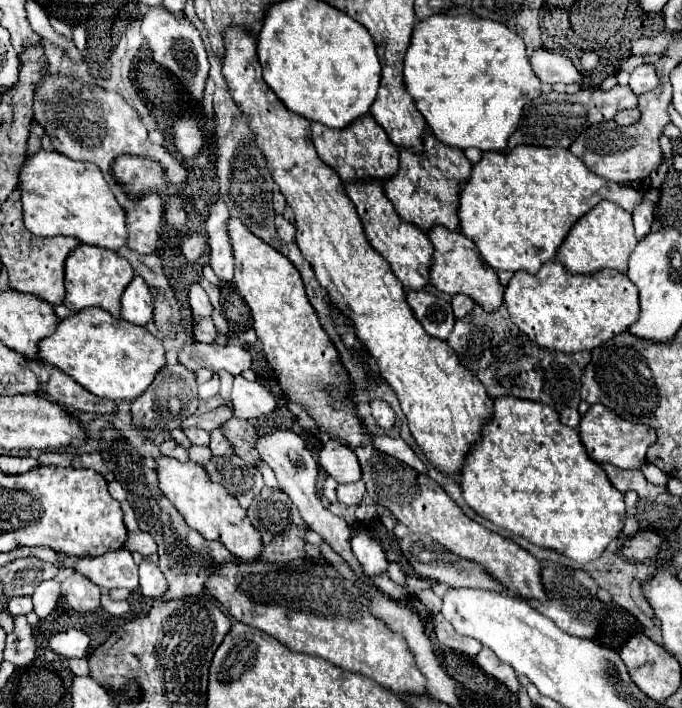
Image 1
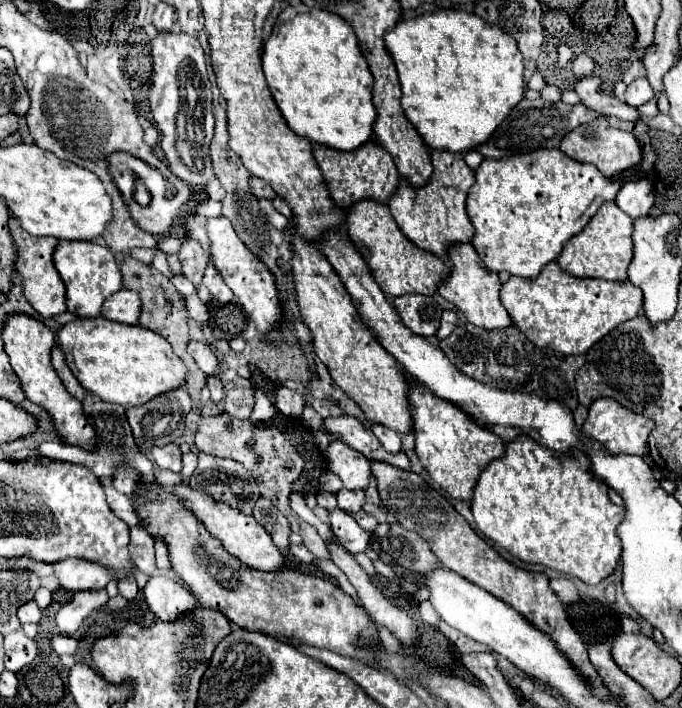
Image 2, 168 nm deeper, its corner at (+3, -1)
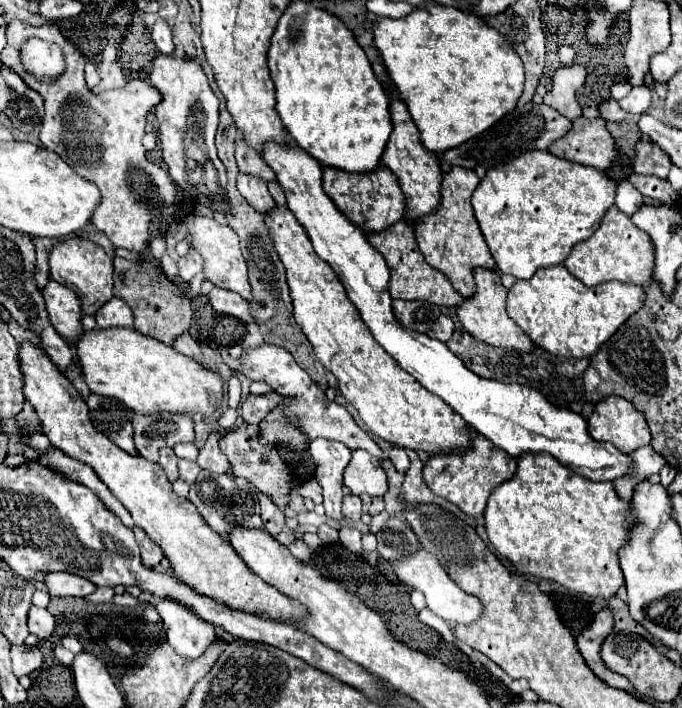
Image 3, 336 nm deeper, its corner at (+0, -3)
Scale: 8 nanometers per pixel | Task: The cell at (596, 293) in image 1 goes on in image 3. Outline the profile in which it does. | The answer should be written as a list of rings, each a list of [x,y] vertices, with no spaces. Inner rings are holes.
[[[555,265],[539,269],[527,281],[515,281],[507,295],[507,313],[537,347],[563,357],[591,357],[621,323],[643,307],[643,299],[641,285],[609,281],[599,287],[585,287],[565,265]]]

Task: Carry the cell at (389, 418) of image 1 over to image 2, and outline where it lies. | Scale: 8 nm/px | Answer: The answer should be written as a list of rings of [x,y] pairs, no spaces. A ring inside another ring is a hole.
[[[372,425],[372,433],[378,437],[378,441],[382,443],[382,447],[390,453],[398,453],[402,447],[400,447],[400,435],[388,427],[382,427],[382,425]]]

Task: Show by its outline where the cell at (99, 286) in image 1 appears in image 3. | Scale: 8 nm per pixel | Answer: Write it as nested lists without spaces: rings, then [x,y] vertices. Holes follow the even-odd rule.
[[[81,237],[65,239],[55,243],[49,255],[49,275],[51,279],[67,285],[81,299],[81,309],[85,315],[95,315],[105,301],[113,297],[113,263],[111,257],[97,243]]]

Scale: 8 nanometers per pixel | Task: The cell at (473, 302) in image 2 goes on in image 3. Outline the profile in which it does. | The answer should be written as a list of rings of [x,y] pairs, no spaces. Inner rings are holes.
[[[475,267],[473,269],[473,279],[475,279],[475,293],[471,297],[465,297],[465,301],[461,305],[457,305],[457,315],[459,321],[463,323],[463,327],[477,339],[489,343],[489,345],[497,345],[497,347],[511,347],[511,349],[519,349],[519,351],[529,351],[533,349],[533,341],[525,335],[525,331],[521,327],[517,327],[507,311],[505,311],[505,299],[507,299],[507,289],[501,283],[501,277],[493,271],[493,269],[483,269],[483,267]]]

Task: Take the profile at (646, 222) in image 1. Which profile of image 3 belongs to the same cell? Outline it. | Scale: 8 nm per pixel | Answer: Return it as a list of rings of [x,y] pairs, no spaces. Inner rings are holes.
[[[621,181],[619,187],[617,187],[617,197],[615,197],[615,205],[627,213],[627,215],[633,215],[641,205],[643,205],[643,195],[627,181]]]

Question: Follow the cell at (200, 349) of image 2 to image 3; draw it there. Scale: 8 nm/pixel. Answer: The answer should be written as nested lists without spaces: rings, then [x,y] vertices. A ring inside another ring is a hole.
[[[185,333],[185,335],[181,335],[177,341],[175,341],[175,345],[173,345],[177,351],[181,351],[183,355],[187,355],[187,357],[191,357],[191,359],[195,359],[197,363],[203,363],[203,353],[201,353],[201,345],[189,335],[189,333]]]

